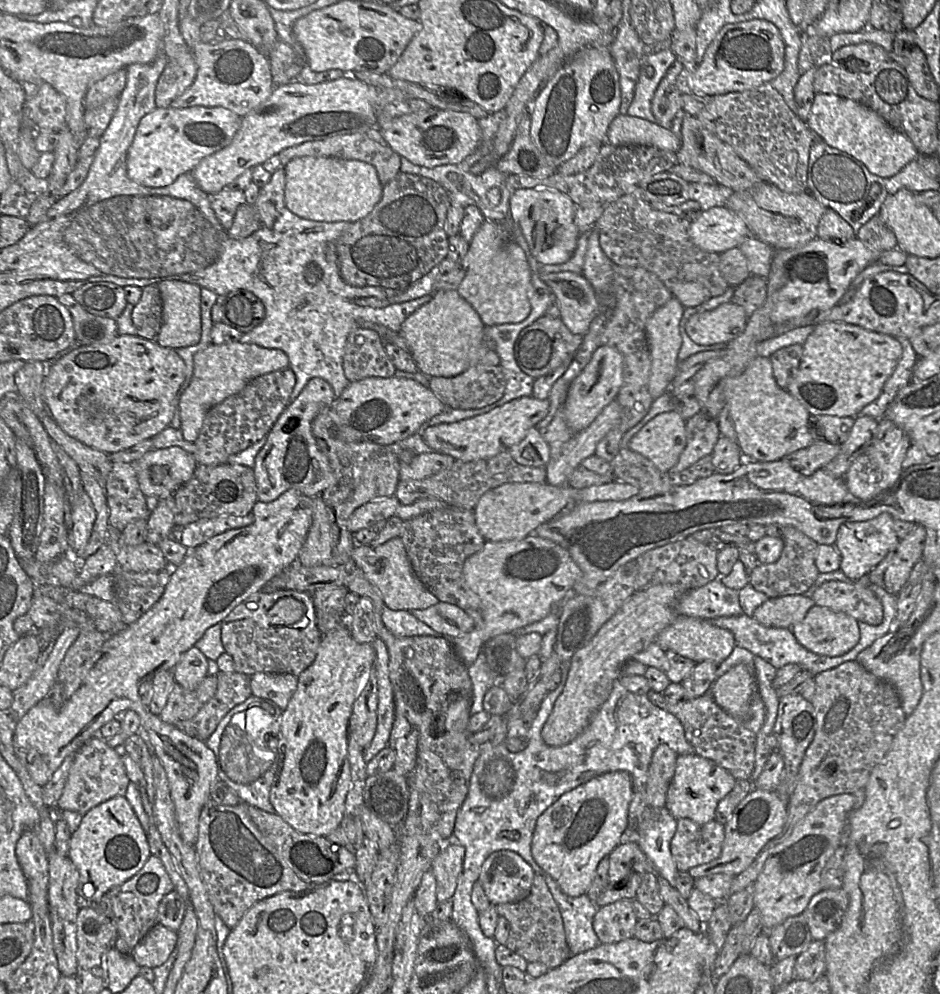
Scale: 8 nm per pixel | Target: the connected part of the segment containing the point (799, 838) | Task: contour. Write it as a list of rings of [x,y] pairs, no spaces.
[[[838,794],[821,800],[797,823],[791,834],[770,851],[754,883],[754,907],[760,912],[765,931],[791,916],[802,914],[812,896],[823,889],[822,870],[840,846],[844,825],[854,803],[853,794]]]

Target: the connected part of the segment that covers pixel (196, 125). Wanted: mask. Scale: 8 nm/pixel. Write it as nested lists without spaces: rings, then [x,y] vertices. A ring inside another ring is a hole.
[[[192,106],[187,108],[173,108],[173,107],[166,107],[166,108],[156,108],[152,112],[146,114],[142,117],[137,127],[136,133],[134,135],[133,141],[131,146],[129,147],[127,153],[127,163],[126,163],[126,171],[128,177],[136,183],[139,183],[143,186],[147,187],[165,187],[175,181],[175,179],[184,173],[189,173],[191,170],[206,156],[215,153],[216,151],[222,149],[226,145],[230,143],[232,138],[234,137],[235,133],[237,132],[240,123],[241,117],[232,112],[229,109],[223,107],[204,107],[204,106]]]

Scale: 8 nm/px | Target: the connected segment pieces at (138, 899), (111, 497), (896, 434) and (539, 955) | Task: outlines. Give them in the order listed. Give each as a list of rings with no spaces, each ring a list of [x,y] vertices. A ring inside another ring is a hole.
[[[150,855],[136,874],[104,894],[109,896],[112,904],[117,934],[125,940],[130,948],[134,948],[145,934],[158,924],[157,915],[160,901],[172,890],[174,890],[173,882],[161,860]]]
[[[114,462],[103,488],[111,528],[122,533],[129,523],[148,518],[146,497],[139,487],[132,463]]]
[[[885,416],[878,419],[878,428],[873,441],[844,475],[848,491],[860,500],[868,501],[891,488],[903,471],[902,462],[911,444],[909,436],[894,422]]]
[[[535,875],[526,898],[515,903],[496,905],[496,911],[510,923],[509,936],[503,945],[522,956],[528,963],[539,962],[554,969],[572,956],[566,942],[559,907],[542,875]]]

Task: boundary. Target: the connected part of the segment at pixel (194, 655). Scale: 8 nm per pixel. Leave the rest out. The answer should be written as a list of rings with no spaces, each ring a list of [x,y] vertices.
[[[195,646],[188,649],[174,666],[175,683],[182,688],[195,688],[208,674],[208,659]]]

